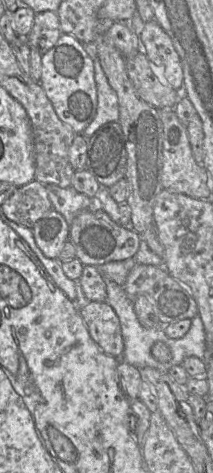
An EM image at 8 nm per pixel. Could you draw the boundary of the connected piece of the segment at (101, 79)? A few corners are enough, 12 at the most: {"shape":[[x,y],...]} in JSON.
{"shape":[[96,42],[84,44],[94,63],[97,111],[81,133],[86,138],[119,120],[117,94],[96,55]]}

